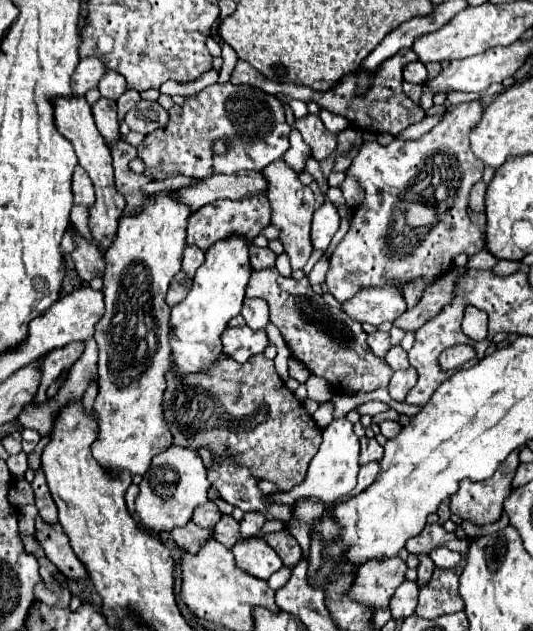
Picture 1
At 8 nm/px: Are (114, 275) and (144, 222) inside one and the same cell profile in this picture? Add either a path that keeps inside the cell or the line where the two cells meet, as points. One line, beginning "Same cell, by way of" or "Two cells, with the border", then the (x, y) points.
Same cell, by way of (144, 238)

